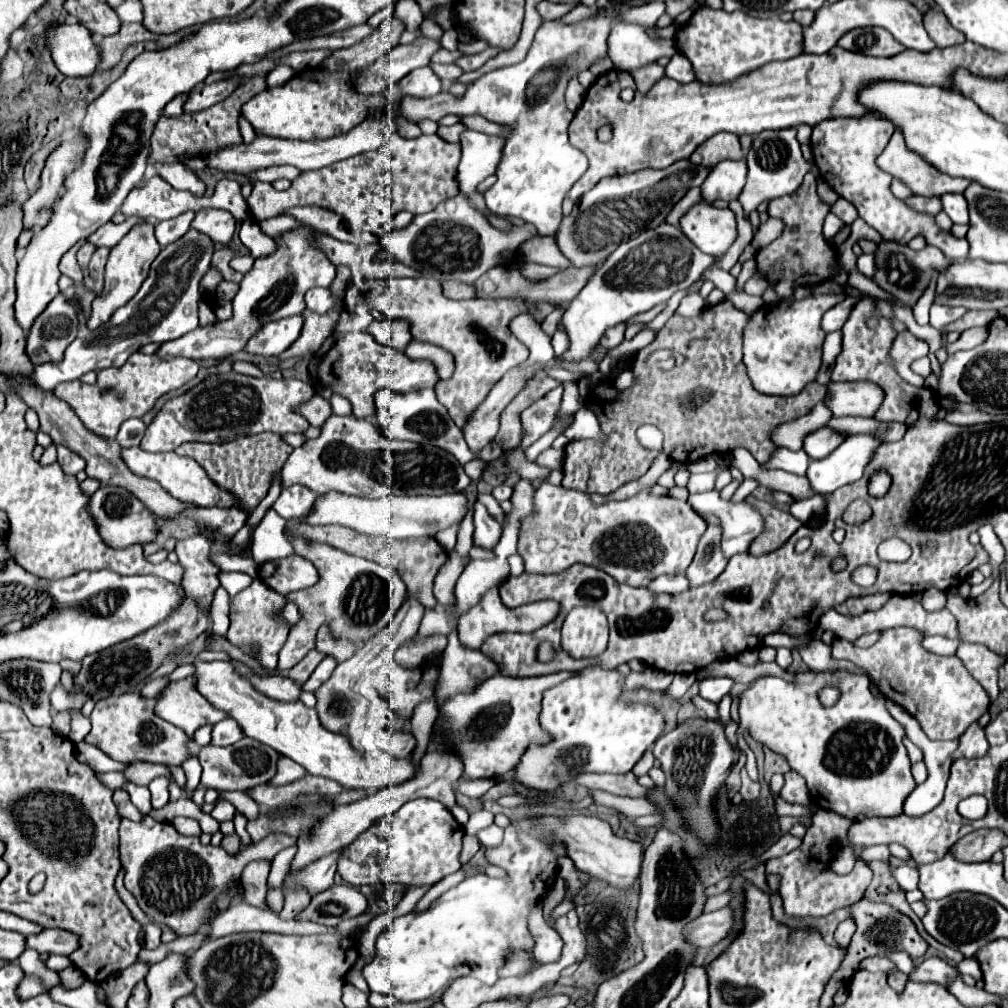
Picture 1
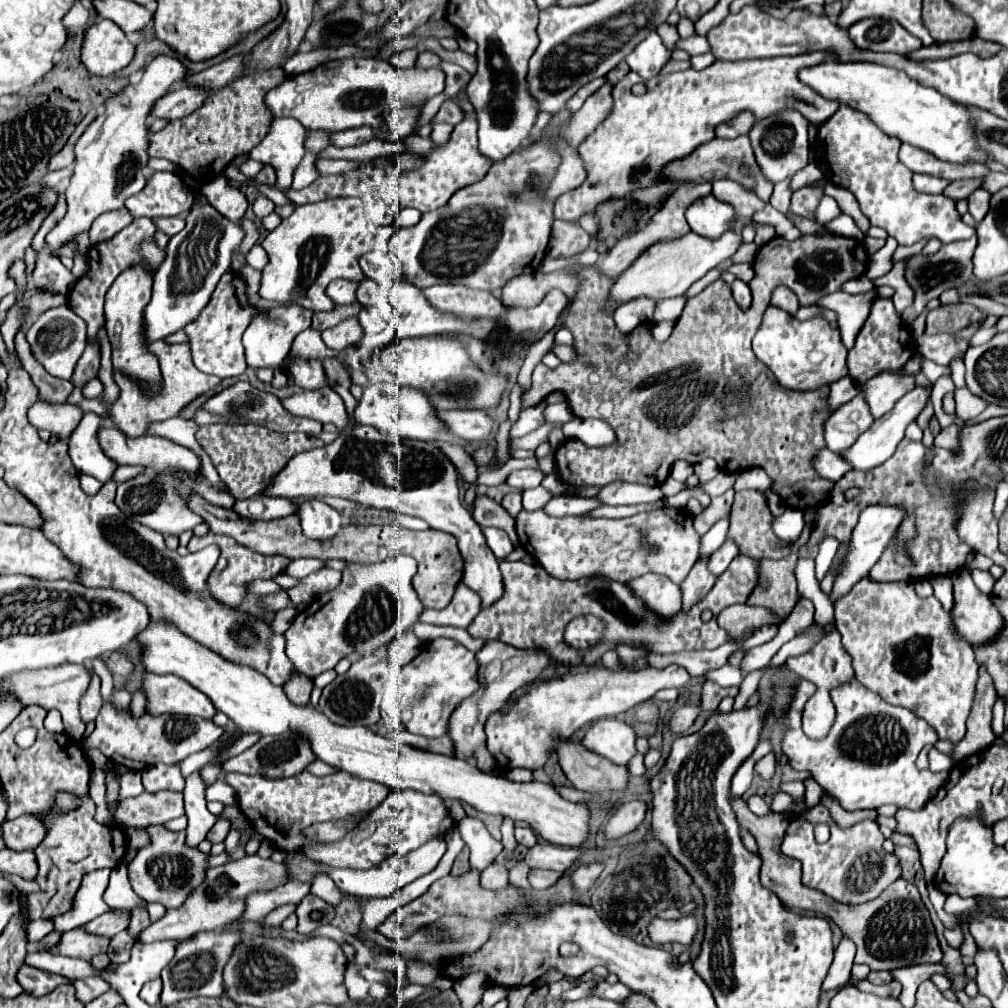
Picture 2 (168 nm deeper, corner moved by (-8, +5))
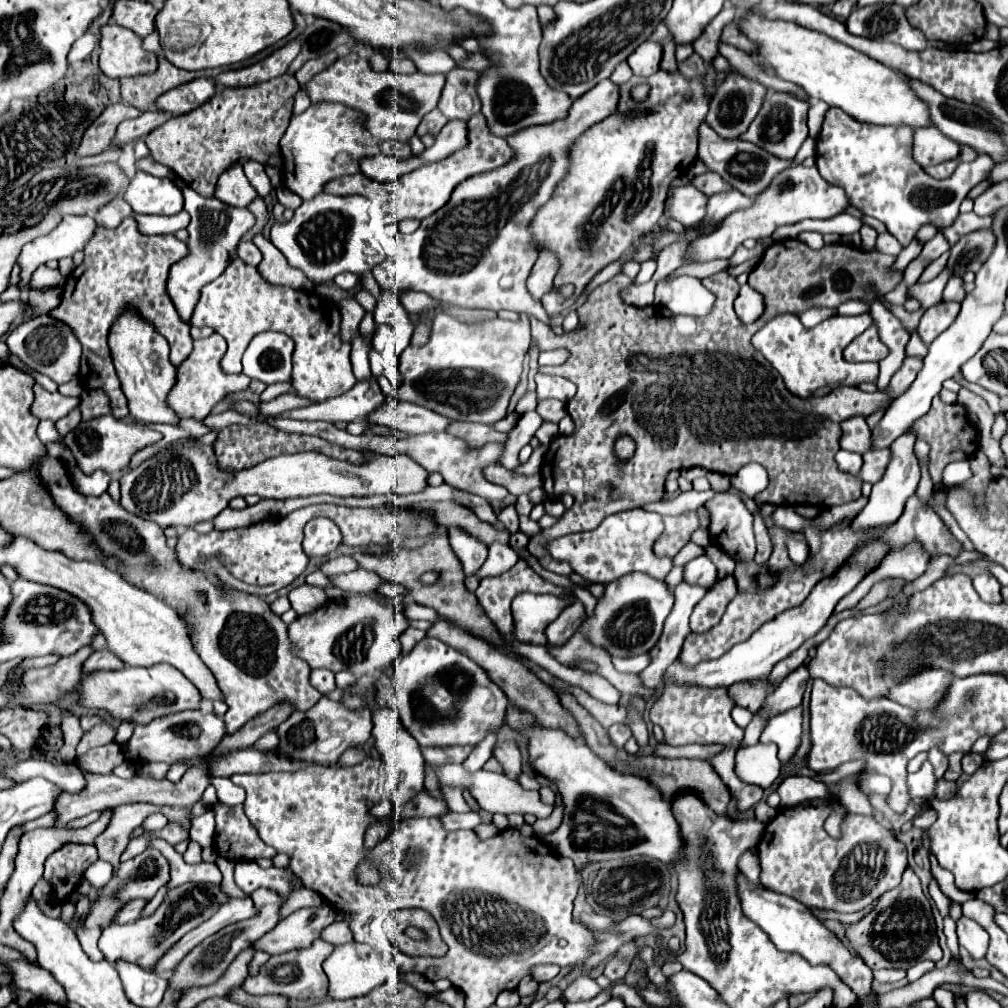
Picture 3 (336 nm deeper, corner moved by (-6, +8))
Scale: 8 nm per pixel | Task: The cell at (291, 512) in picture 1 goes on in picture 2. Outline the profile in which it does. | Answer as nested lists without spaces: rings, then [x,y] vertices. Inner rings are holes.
[[[317,499],[303,501],[299,517],[301,517],[301,527],[305,537],[317,541],[333,539],[333,535],[337,535],[337,531],[343,527],[341,515],[333,507]]]

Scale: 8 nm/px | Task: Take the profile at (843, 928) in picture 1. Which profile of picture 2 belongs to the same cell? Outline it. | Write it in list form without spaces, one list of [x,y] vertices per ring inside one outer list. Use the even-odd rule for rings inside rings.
[[[843,937],[841,945],[835,949],[835,959],[833,965],[823,981],[823,991],[831,991],[831,989],[841,989],[843,985],[847,985],[849,977],[851,977],[851,967],[853,967],[853,957],[855,957],[855,945],[853,941],[849,943],[849,939]]]

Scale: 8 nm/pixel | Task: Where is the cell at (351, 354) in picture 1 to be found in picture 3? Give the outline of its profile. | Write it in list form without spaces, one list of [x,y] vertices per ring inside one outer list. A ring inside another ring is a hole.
[[[439,314],[435,318],[427,344],[425,346],[409,344],[401,354],[403,384],[399,388],[399,398],[425,406],[429,410],[435,410],[451,420],[495,424],[507,414],[507,404],[515,386],[519,384],[523,358],[529,346],[531,346],[531,334],[529,334],[529,322],[525,316],[521,316],[521,320],[517,322],[493,318],[481,326],[467,326],[447,314]]]

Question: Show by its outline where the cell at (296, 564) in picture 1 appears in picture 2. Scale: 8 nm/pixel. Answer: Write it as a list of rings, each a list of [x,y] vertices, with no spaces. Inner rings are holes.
[[[321,569],[317,573],[311,573],[309,577],[301,579],[301,583],[295,589],[287,589],[289,601],[293,607],[297,607],[303,601],[311,601],[331,589],[335,589],[341,583],[341,571],[335,569]]]

